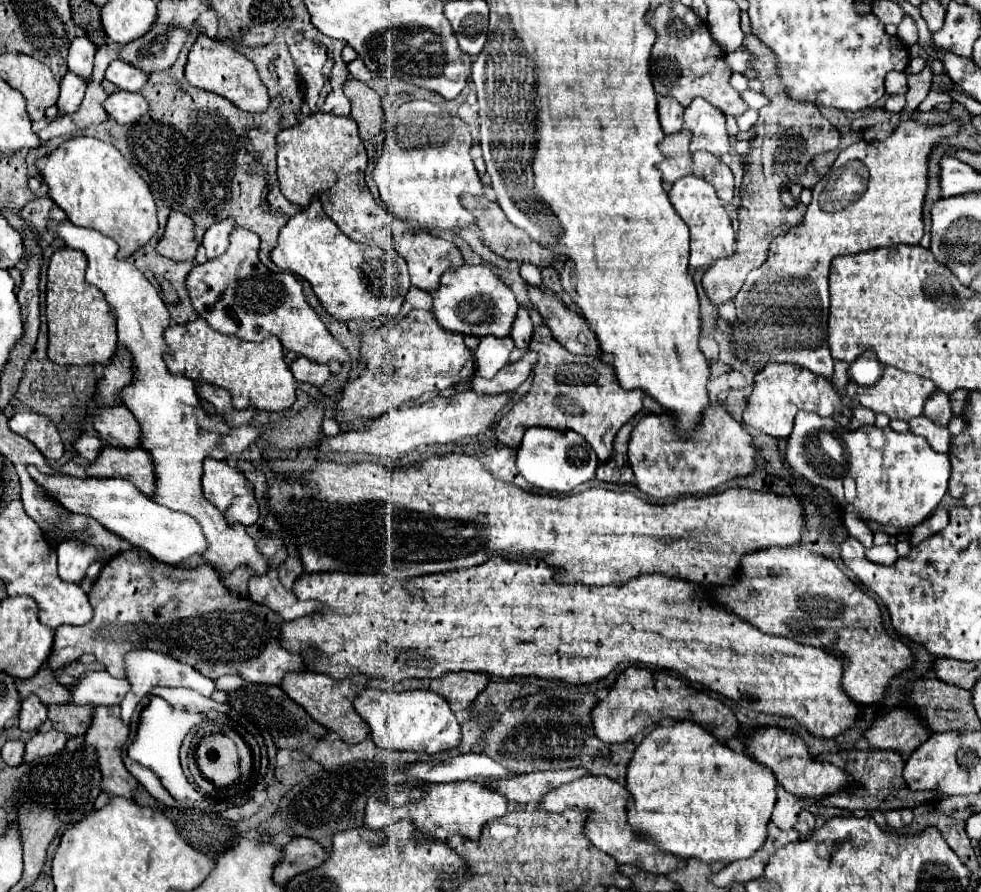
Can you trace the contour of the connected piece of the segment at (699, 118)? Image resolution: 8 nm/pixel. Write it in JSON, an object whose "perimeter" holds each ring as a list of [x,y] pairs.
{"perimeter":[[[701,97],[685,107],[685,127],[693,133],[691,153],[709,151],[717,157],[731,153],[725,115]]]}

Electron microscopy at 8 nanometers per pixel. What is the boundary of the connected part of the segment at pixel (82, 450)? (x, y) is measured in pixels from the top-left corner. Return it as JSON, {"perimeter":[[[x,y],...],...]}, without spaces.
{"perimeter":[[[83,433],[77,441],[75,441],[75,451],[81,455],[81,457],[85,457],[87,461],[95,461],[97,459],[97,455],[101,453],[101,441],[95,437],[95,435],[87,435],[87,433]]]}

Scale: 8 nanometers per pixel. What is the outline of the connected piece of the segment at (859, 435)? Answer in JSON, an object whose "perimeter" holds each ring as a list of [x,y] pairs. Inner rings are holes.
{"perimeter":[[[817,415],[797,421],[793,435],[787,445],[787,461],[793,471],[803,473],[809,483],[827,489],[843,505],[843,523],[851,537],[870,549],[873,547],[872,530],[865,527],[865,521],[875,521],[881,527],[913,527],[925,521],[947,491],[951,477],[951,459],[947,453],[933,451],[923,437],[913,433],[897,433],[889,427],[879,429],[873,425],[847,431],[835,421],[825,421]],[[825,439],[835,439],[841,453],[823,445]],[[803,447],[803,457],[801,457]],[[843,477],[851,477],[857,483],[857,497],[849,503],[843,497]]]}

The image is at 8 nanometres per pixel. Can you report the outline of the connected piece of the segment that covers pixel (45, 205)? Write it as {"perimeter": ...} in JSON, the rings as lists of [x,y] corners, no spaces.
{"perimeter":[[[37,195],[21,209],[21,213],[31,223],[31,227],[37,229],[37,233],[43,233],[43,221],[47,221],[51,207],[53,207],[53,201],[47,195],[41,195],[41,197]]]}

